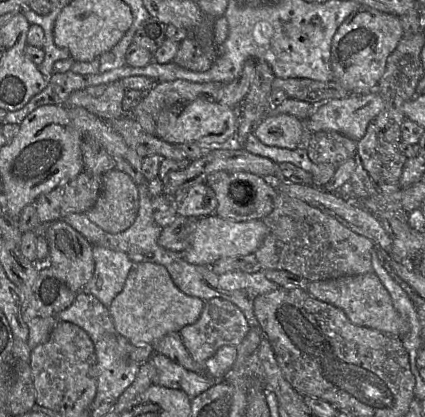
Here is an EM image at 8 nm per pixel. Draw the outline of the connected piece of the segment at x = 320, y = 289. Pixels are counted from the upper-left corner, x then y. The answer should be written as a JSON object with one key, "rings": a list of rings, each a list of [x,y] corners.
{"rings":[[[374,271],[310,282],[306,290],[316,299],[342,309],[355,325],[377,329],[400,338],[409,331],[407,321],[394,308],[389,292]]]}

